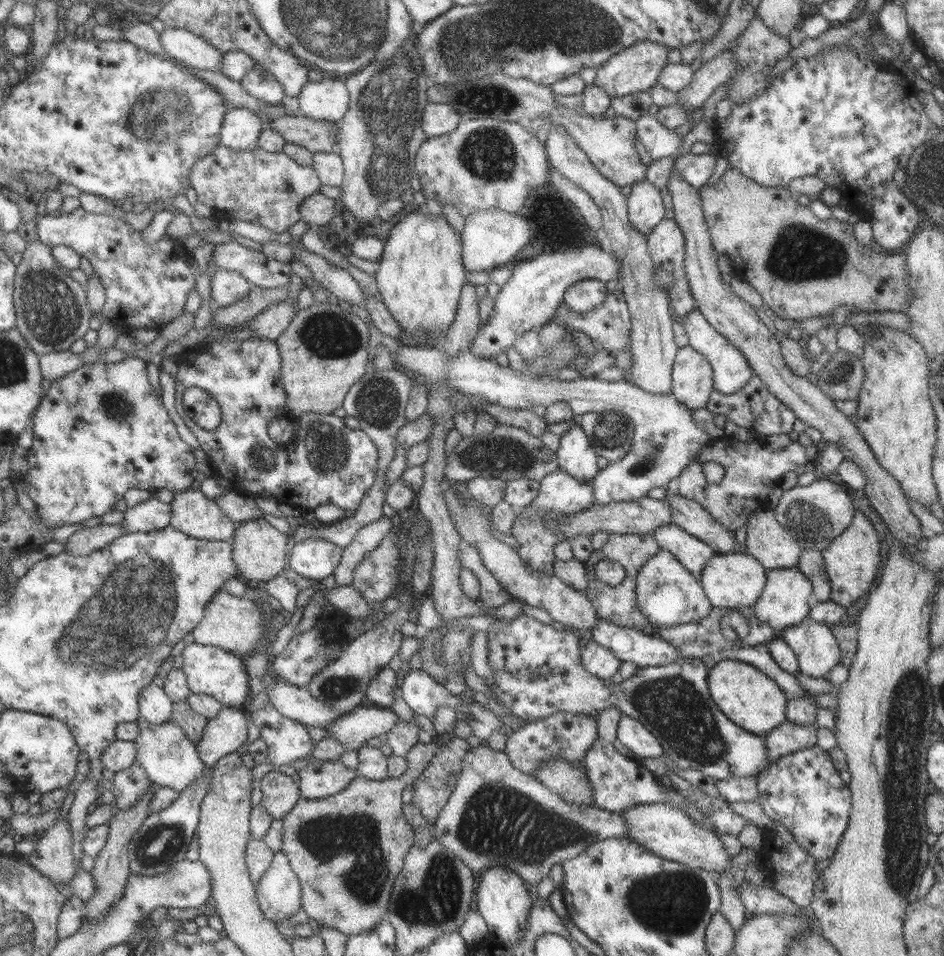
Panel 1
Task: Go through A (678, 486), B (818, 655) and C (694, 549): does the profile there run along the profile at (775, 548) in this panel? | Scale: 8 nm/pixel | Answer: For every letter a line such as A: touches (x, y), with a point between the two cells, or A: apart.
A: touches (745, 531)
B: apart
C: apart

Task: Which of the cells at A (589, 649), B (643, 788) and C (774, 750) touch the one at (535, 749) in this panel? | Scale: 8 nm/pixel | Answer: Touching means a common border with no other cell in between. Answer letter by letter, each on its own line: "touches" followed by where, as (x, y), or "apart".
A: apart
B: touches (588, 751)
C: apart

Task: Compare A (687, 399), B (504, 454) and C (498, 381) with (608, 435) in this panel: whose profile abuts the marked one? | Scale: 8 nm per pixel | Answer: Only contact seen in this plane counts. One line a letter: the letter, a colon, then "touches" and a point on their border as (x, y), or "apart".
A: apart
B: apart
C: touches (621, 414)

